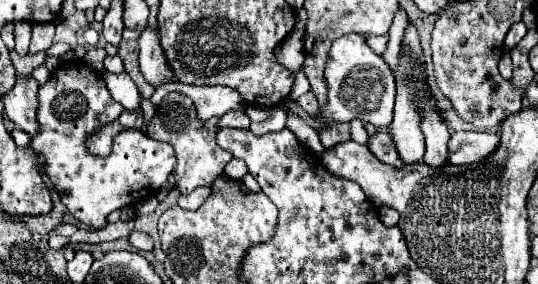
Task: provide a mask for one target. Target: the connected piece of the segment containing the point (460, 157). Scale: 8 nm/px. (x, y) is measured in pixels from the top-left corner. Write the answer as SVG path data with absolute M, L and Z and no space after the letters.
M454 132L448 148L450 148L450 164L476 164L496 152L496 144L500 144L498 134L488 132Z

